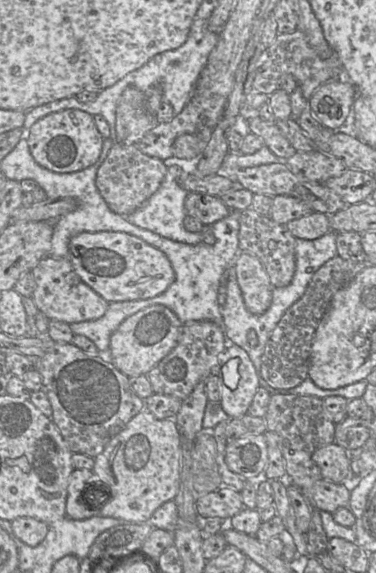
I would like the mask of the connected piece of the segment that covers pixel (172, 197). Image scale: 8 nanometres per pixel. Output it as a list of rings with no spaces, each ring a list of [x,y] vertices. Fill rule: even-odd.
[[[180,165],[169,166],[159,189],[142,206],[126,216],[126,218],[134,225],[167,239],[196,245],[203,242],[203,234],[201,232],[190,232],[184,227],[184,218],[187,215],[185,199],[189,192],[179,184],[179,177],[182,173],[183,169]]]

